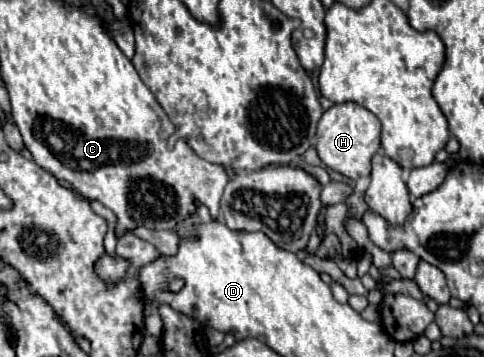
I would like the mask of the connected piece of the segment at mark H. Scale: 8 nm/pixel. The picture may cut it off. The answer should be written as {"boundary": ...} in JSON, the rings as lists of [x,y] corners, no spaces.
{"boundary":[[[355,102],[333,104],[329,110],[323,112],[323,116],[319,120],[315,148],[325,166],[341,172],[343,176],[347,176],[351,180],[357,180],[361,176],[371,174],[371,158],[381,148],[379,132],[381,132],[381,122],[367,108],[363,108]]]}

